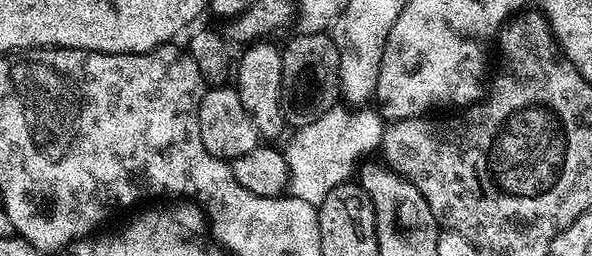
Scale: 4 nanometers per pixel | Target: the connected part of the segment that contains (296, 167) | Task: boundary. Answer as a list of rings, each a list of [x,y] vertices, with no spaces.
[[[338,104],[322,118],[291,134],[293,136],[283,150],[289,170],[290,195],[319,206],[332,188],[346,183],[352,177],[352,170],[354,173],[357,163],[365,158],[361,156],[375,152],[380,147],[385,122],[374,107],[369,107]]]

